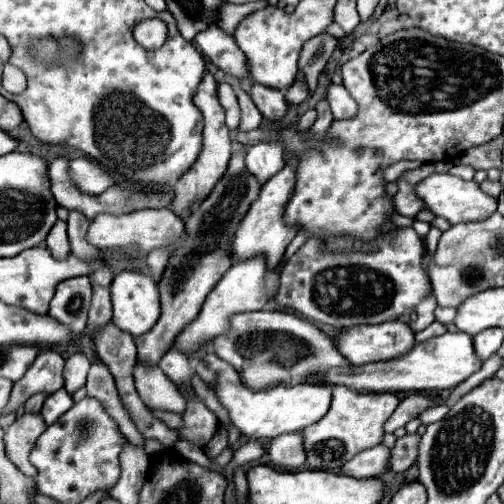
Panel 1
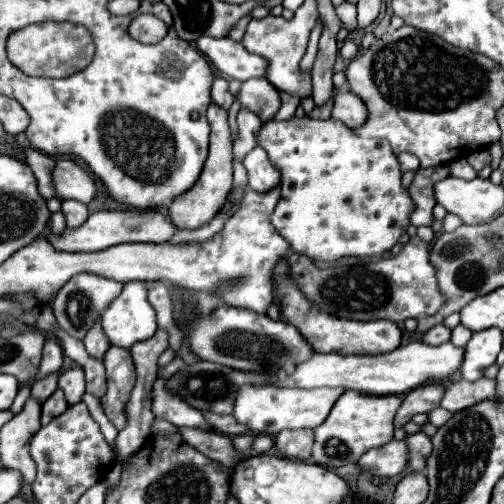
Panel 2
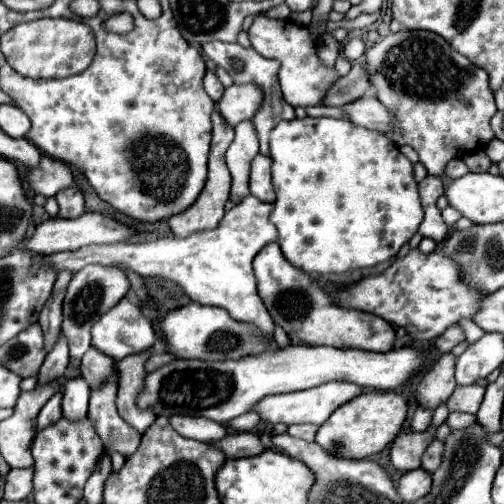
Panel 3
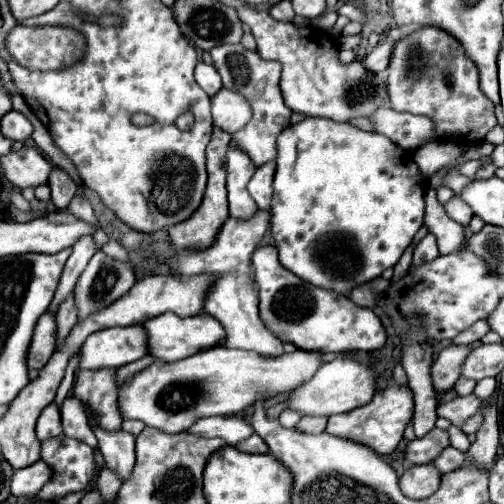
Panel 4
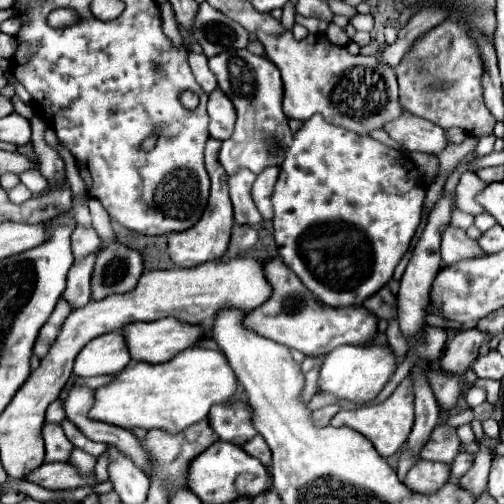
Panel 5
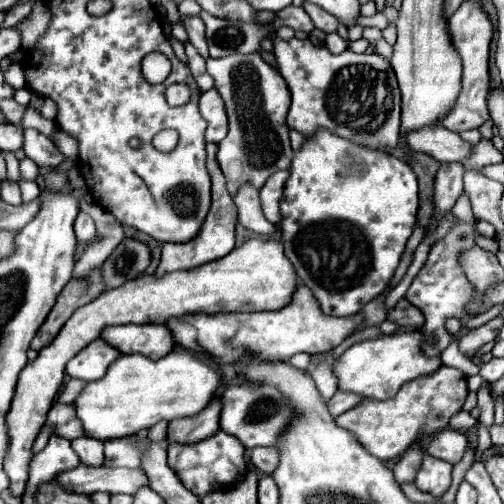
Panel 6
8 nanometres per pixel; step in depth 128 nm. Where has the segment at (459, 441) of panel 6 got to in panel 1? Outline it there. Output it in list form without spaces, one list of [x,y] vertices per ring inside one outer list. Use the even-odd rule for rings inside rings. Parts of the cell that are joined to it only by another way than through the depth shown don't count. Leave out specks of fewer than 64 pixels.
[[[378,444],[370,450],[364,450],[364,452],[356,454],[352,460],[348,460],[348,464],[342,466],[342,474],[352,476],[352,478],[380,476],[386,470],[388,456],[390,456],[390,450],[382,444]]]

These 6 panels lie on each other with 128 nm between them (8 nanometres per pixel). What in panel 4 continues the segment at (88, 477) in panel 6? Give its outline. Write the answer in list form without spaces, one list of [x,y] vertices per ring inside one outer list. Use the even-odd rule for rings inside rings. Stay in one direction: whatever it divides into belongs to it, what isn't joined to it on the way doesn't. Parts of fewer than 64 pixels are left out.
[[[38,460],[32,466],[14,470],[12,476],[12,494],[18,498],[26,498],[26,496],[34,496],[52,476],[52,470],[48,468],[46,462]]]

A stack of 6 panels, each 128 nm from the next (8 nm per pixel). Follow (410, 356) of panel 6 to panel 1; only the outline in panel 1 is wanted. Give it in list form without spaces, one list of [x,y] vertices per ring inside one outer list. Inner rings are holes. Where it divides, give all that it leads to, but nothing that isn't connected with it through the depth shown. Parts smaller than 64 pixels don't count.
[[[208,352],[202,360],[196,362],[196,374],[204,382],[212,380],[212,384],[216,384],[216,396],[220,404],[230,412],[232,424],[250,440],[266,440],[266,438],[276,438],[288,432],[300,432],[302,428],[318,422],[330,408],[332,390],[326,386],[278,384],[260,392],[252,392],[240,382],[238,372],[228,362],[220,360],[214,352]]]

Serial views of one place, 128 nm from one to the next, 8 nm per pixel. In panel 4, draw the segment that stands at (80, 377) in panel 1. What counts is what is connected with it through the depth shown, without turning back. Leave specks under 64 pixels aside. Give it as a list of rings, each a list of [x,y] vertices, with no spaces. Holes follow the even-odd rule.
[[[68,396],[62,402],[60,414],[62,414],[62,428],[64,428],[66,436],[82,440],[82,442],[90,444],[92,448],[98,446],[92,426],[88,424],[88,412],[84,412],[84,404],[80,404],[80,400],[76,400],[76,396]]]

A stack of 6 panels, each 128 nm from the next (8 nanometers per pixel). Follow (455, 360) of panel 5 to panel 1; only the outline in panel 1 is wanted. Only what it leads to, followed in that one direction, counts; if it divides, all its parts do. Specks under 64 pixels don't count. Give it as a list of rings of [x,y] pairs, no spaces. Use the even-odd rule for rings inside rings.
[[[412,394],[408,398],[404,398],[398,408],[394,410],[394,414],[386,420],[384,424],[384,432],[394,432],[396,428],[406,426],[406,422],[410,422],[412,418],[416,418],[422,410],[426,410],[432,404],[432,400],[424,394]]]

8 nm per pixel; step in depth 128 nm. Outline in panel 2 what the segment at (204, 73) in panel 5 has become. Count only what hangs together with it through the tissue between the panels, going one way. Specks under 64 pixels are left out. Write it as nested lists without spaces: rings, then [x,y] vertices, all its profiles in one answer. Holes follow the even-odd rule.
[[[216,78],[214,84],[212,84],[212,102],[222,106],[226,112],[230,110],[232,102],[234,102],[234,96],[230,94],[228,90],[228,82],[224,78]]]

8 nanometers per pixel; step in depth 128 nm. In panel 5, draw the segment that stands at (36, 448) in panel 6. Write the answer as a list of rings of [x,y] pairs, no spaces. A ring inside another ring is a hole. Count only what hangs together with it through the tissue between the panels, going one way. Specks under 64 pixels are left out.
[[[57,399],[47,409],[45,420],[50,423],[61,424],[65,418],[62,401]]]

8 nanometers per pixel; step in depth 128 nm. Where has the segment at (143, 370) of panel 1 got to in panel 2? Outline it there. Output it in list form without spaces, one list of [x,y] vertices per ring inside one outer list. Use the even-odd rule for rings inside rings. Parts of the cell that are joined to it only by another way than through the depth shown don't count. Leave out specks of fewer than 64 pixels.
[[[158,378],[156,384],[152,386],[152,412],[156,418],[172,422],[178,428],[190,426],[210,430],[210,424],[204,420],[200,412],[196,412],[196,408],[188,408],[188,404],[180,400],[180,396],[172,396],[172,392],[164,388],[162,378]]]

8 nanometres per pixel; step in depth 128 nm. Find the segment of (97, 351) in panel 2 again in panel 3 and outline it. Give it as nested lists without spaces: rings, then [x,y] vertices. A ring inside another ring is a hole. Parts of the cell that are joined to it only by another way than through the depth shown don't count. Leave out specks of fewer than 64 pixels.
[[[90,346],[90,350],[82,358],[80,370],[90,388],[98,388],[114,372],[114,360],[110,356],[104,356],[104,352],[96,352],[96,348]]]

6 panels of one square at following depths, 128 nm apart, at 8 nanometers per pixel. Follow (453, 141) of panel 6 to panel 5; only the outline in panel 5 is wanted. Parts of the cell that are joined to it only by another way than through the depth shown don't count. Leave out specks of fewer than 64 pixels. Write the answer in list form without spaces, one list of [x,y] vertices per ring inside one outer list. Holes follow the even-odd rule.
[[[402,114],[396,120],[388,122],[384,130],[408,152],[440,154],[446,148],[446,134],[440,126],[430,120],[416,118],[414,114]]]

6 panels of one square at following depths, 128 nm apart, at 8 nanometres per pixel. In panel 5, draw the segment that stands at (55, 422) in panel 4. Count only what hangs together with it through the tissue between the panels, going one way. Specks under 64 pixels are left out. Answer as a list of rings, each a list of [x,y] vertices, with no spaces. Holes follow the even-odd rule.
[[[44,422],[42,436],[44,436],[44,442],[46,442],[46,460],[44,462],[66,462],[70,452],[72,452],[72,444],[64,436],[62,426]]]

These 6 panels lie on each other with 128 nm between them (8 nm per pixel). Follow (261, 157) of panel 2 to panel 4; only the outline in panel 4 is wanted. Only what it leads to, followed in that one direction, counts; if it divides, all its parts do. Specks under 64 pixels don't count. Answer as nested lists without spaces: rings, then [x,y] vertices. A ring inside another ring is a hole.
[[[266,162],[256,168],[254,176],[248,182],[248,192],[262,210],[270,210],[270,200],[272,200],[272,180],[274,180],[276,164]]]

